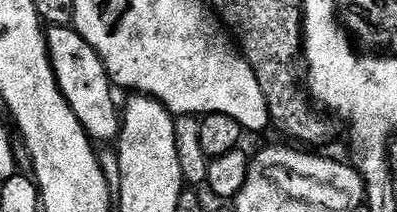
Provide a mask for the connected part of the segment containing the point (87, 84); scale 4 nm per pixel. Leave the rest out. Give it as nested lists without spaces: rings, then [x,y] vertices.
[[[48,27],[45,32],[47,38],[47,53],[51,55],[51,65],[55,71],[55,80],[63,91],[67,105],[73,110],[73,114],[81,122],[81,126],[91,137],[92,141],[99,140],[114,141],[119,135],[121,127],[121,112],[115,109],[115,100],[111,97],[113,85],[107,76],[105,66],[101,58],[81,38],[81,34],[74,27],[57,28]]]

